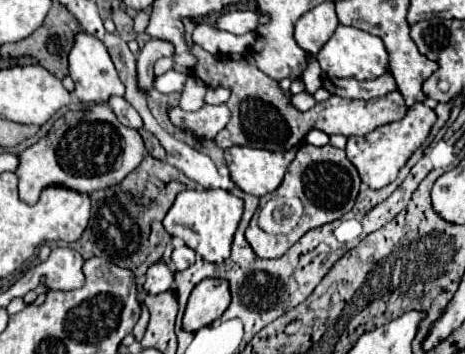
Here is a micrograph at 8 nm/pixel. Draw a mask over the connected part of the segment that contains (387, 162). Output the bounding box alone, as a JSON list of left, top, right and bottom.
[345,103,437,189]

